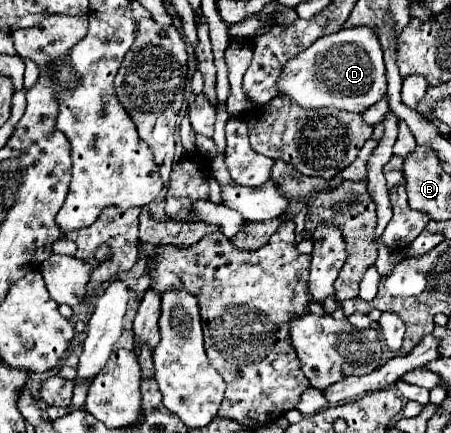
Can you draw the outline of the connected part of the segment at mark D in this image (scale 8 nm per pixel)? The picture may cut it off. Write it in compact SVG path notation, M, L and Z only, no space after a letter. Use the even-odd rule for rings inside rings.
M355 27L317 39L287 61L277 79L277 89L279 95L289 97L291 103L297 103L303 109L335 107L353 113L365 111L387 93L383 51L377 35L367 27ZM315 63L323 67L315 67Z

